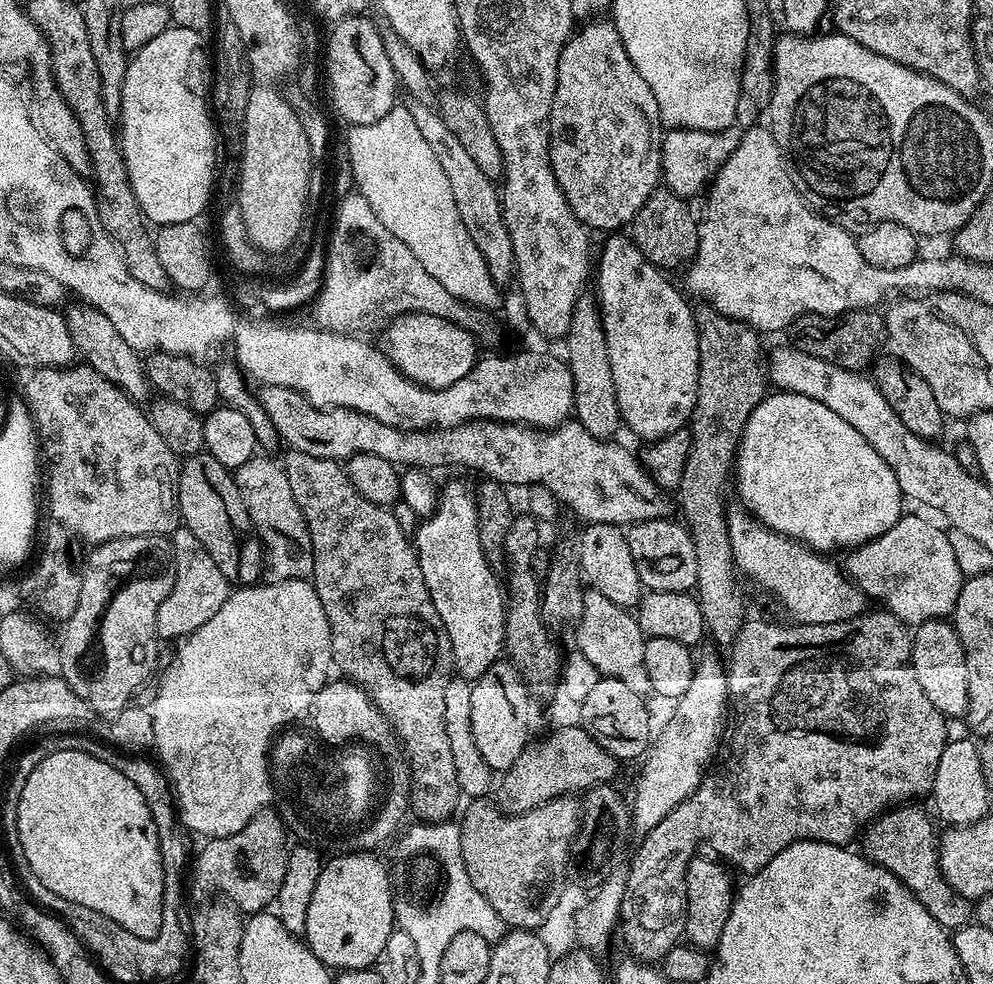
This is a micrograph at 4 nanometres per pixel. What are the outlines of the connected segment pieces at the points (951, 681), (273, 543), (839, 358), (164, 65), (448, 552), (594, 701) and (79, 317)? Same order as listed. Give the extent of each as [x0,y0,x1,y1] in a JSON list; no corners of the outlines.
[[912,619,968,718],[234,454,312,580],[786,310,885,370],[118,26,218,226],[414,480,506,680],[579,676,654,761],[63,302,150,402]]

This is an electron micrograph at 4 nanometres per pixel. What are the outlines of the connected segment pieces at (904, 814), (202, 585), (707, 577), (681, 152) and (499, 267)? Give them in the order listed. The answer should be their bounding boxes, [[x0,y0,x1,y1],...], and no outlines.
[[862,802,973,930],[156,527,230,641],[678,304,768,646],[661,123,745,199],[406,99,516,286]]

